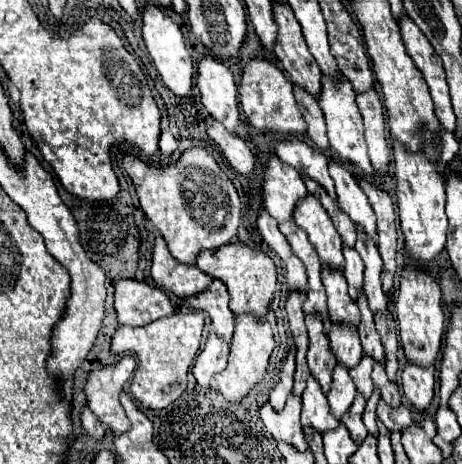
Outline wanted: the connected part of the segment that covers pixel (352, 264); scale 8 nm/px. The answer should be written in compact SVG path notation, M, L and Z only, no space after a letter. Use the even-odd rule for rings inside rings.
M344 247L344 259L346 259L346 267L344 267L344 277L348 281L348 293L350 297L356 301L358 295L362 293L362 273L364 273L364 263L360 259L360 255L354 249Z

